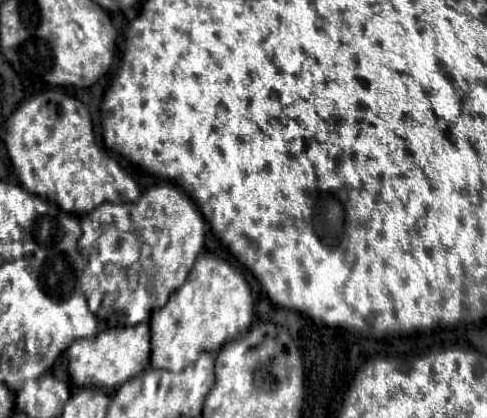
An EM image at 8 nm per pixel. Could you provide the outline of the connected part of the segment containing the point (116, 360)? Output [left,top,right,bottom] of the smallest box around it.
[65,322,150,390]

